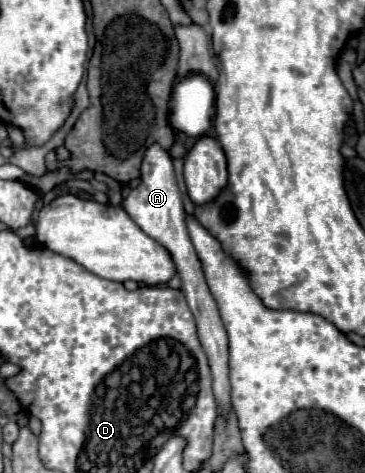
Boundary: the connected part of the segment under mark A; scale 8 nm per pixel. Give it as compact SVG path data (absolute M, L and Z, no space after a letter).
M154 142L146 150L142 166L140 166L140 184L136 188L132 188L130 194L126 196L124 208L130 214L130 218L148 236L152 236L158 244L162 244L172 254L172 258L176 262L178 276L182 280L182 292L186 294L188 306L190 306L190 310L196 318L198 336L200 336L200 342L202 342L202 346L208 354L208 360L210 360L210 370L212 370L212 378L214 378L214 396L216 396L216 402L218 402L220 410L226 414L230 410L228 336L226 336L222 318L218 314L218 306L216 306L214 298L210 296L202 264L198 260L198 254L196 254L196 250L192 246L192 240L188 236L188 230L186 230L186 212L184 212L184 204L182 204L182 192L180 192L178 182L176 182L172 158L170 158L168 150L164 150L158 142Z

